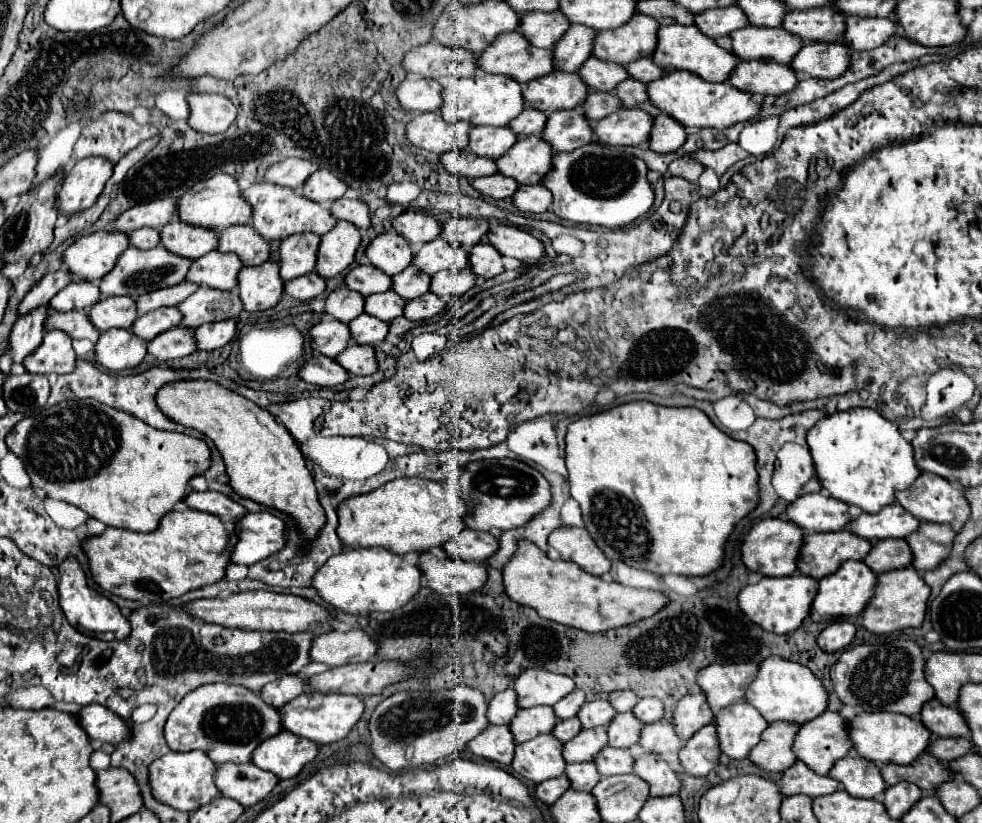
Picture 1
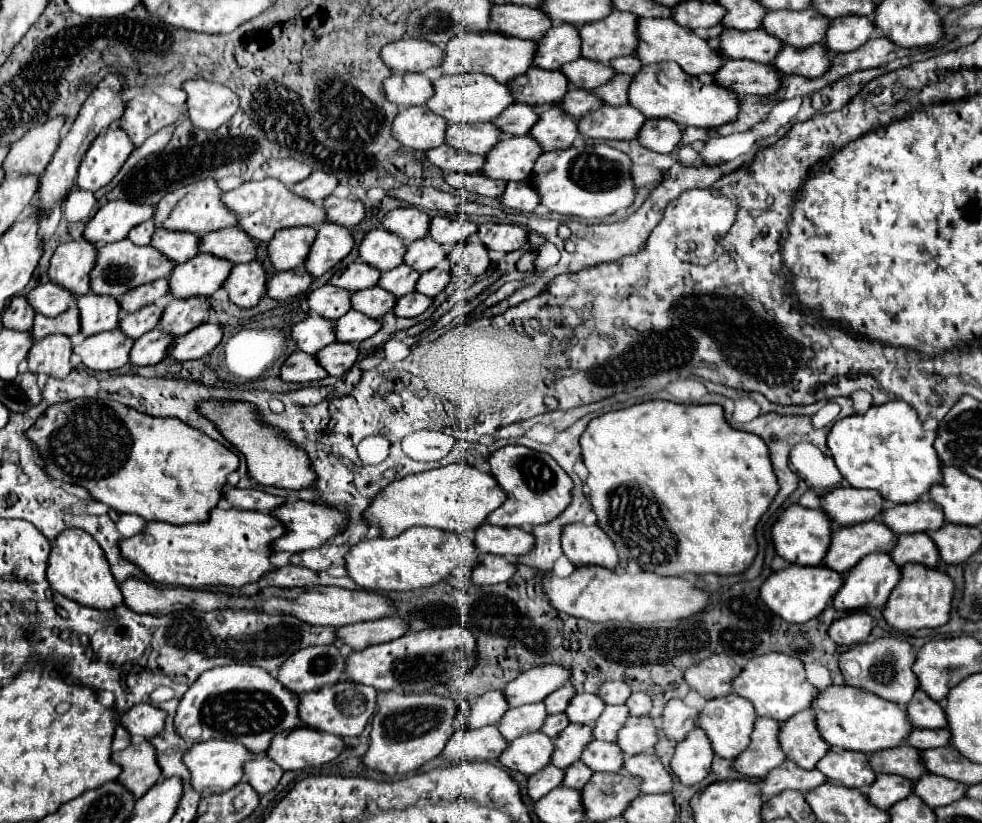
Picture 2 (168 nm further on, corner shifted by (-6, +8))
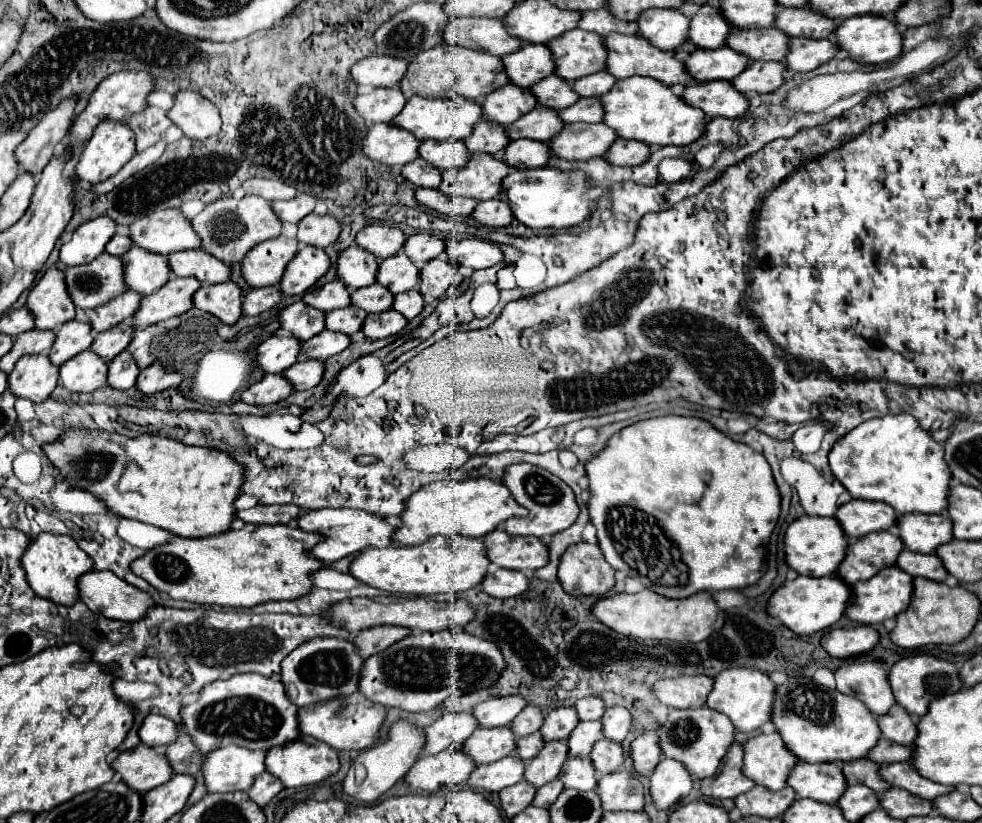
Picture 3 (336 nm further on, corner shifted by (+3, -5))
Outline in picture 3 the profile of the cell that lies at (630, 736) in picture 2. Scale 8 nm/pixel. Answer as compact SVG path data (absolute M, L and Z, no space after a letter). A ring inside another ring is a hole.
M600 739L594 743L590 759L600 775L614 773L624 763L624 749L622 743L612 743L610 739Z

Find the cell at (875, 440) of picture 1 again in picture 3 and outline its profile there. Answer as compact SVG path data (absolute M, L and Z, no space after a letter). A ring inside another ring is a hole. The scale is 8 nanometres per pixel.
M884 415L882 419L872 419L854 427L850 433L840 437L830 455L830 471L832 475L846 487L846 491L856 499L874 499L884 501L898 515L906 513L944 513L948 507L948 489L950 489L950 469L944 463L944 447L932 439L930 433L922 431L922 427L912 419L912 415Z

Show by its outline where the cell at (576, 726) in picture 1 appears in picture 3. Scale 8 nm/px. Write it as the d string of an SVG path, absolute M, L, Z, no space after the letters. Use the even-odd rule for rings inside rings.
M538 731L536 735L528 735L528 737L516 741L516 753L518 753L524 761L530 761L536 753L540 753L540 747L544 747L544 739L542 739L540 731Z

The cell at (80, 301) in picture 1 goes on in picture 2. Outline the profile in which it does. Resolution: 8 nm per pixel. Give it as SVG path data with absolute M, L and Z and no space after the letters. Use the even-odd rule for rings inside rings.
M49 282L33 288L29 294L25 294L25 298L37 314L59 316L67 310L73 296L67 290L61 290L61 286L53 286L53 282Z

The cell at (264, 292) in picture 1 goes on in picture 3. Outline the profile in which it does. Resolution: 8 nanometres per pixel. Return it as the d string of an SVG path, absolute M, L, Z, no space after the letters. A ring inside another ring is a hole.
M234 281L202 285L194 293L194 305L212 313L226 325L234 325L242 317L242 289Z

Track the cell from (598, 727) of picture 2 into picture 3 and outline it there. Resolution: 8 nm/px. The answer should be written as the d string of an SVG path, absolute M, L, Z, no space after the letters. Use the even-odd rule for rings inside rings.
M582 721L568 739L568 753L572 757L588 757L592 753L592 743L602 737L600 721Z

